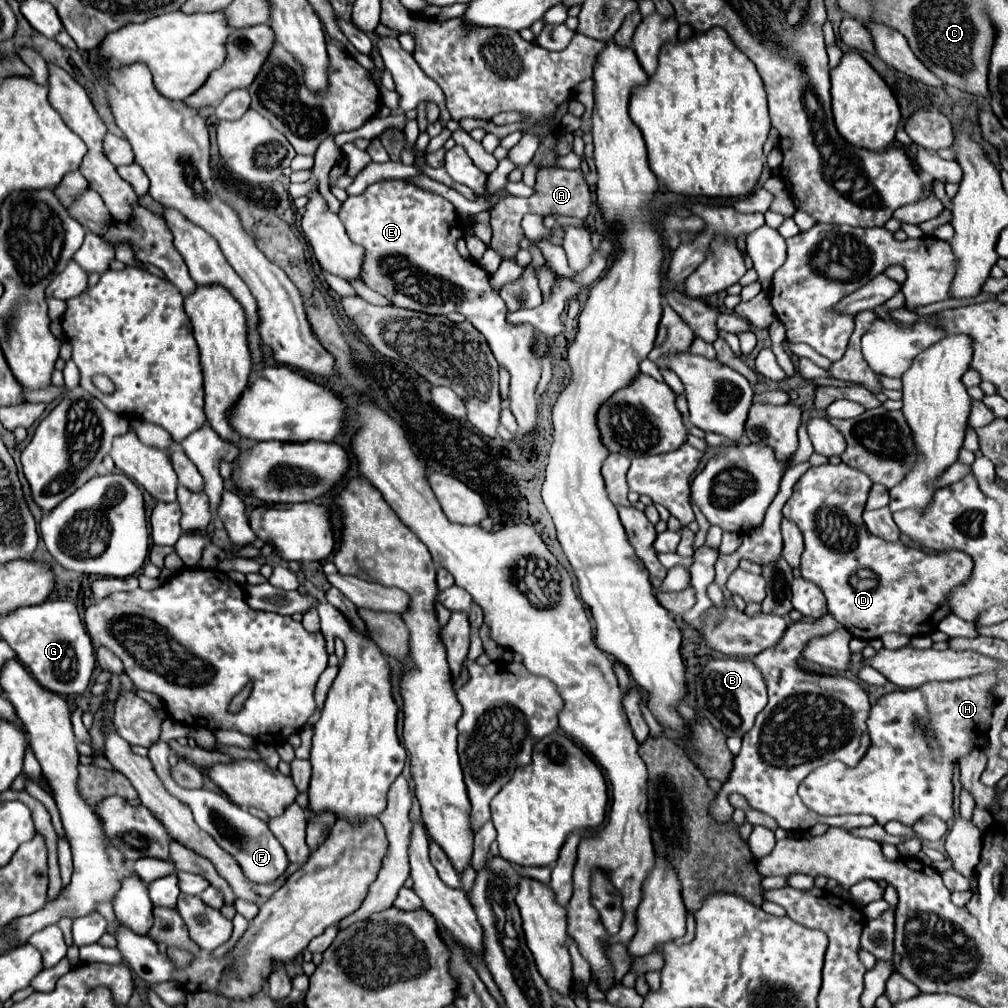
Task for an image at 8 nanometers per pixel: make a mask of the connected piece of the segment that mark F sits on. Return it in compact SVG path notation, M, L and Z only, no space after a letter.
M165 742L153 744L149 748L149 760L155 768L155 774L161 778L163 786L183 804L187 804L193 812L193 818L197 822L197 826L201 830L205 830L227 854L231 854L237 864L241 866L241 870L245 872L245 878L255 882L255 884L273 884L289 866L287 854L283 850L283 846L279 844L279 840L273 836L273 832L267 828L267 824L263 820L259 820L257 816L251 816L245 808L233 804L229 798L211 792L211 790L187 790L181 788L169 774L169 746Z

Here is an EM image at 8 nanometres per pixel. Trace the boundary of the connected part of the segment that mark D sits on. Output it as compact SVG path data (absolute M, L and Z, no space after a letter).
M823 464L809 468L795 484L793 496L783 506L783 516L793 520L805 538L805 550L801 554L801 576L817 584L825 598L831 616L837 618L855 638L873 640L881 638L887 632L921 636L931 634L941 618L949 614L945 596L969 578L971 560L963 552L941 552L937 556L927 556L921 550L907 548L901 542L883 542L881 538L869 536L865 522L861 520L867 494L873 482L861 470L855 470L847 464Z

